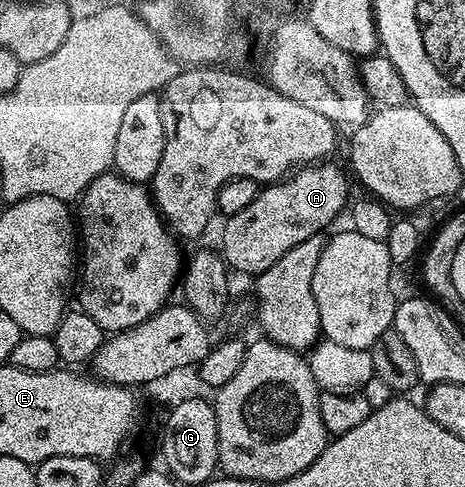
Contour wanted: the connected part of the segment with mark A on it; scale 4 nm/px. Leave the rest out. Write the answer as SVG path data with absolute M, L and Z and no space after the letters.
M332 163L305 165L279 183L265 184L250 207L223 222L222 252L229 270L255 275L266 271L266 267L274 267L290 247L298 247L298 243L310 239L310 235L324 233L343 209L345 212L350 201L349 174L328 164Z

